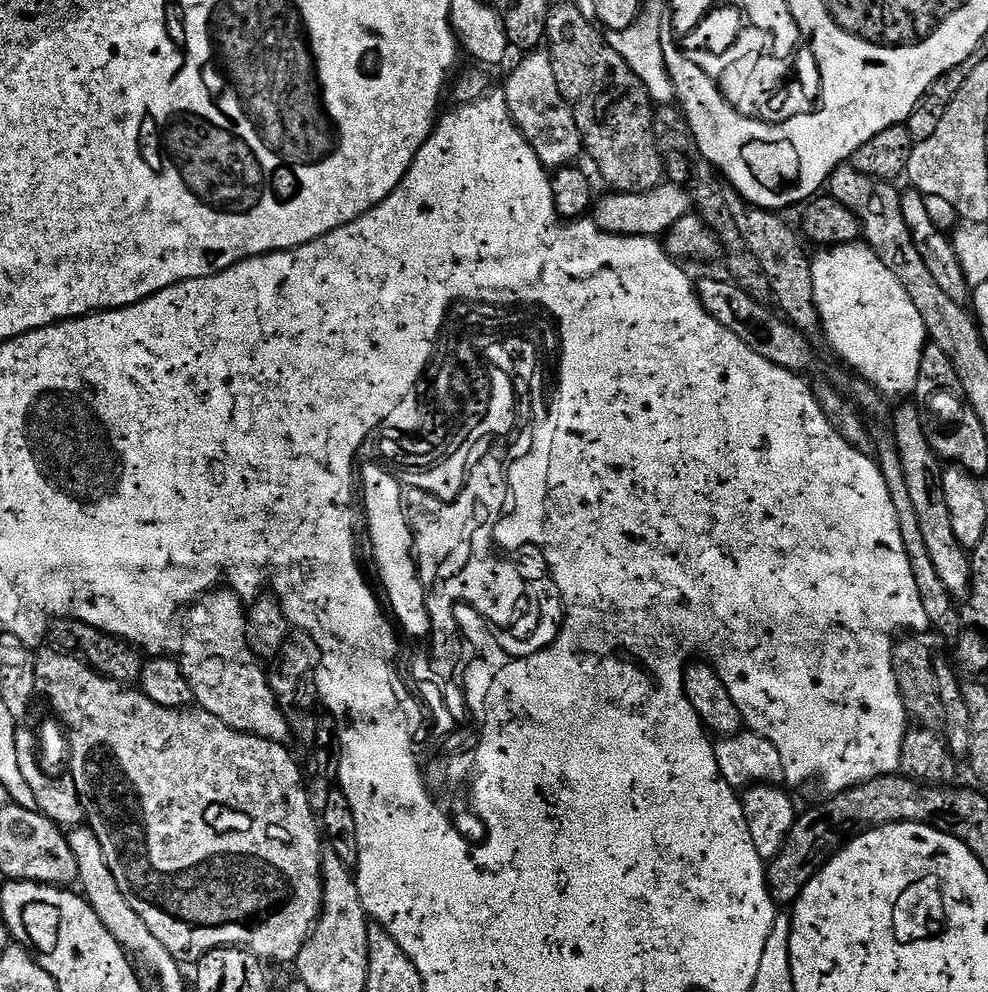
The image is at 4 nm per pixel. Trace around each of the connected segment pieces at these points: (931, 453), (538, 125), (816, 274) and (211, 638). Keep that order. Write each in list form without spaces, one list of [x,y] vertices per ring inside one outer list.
[[[904,402],[900,409],[890,416],[890,435],[896,442],[896,449],[902,458],[902,474],[906,474],[906,486],[910,489],[910,498],[914,502],[914,511],[918,514],[918,523],[922,529],[922,539],[926,542],[926,551],[938,569],[938,574],[957,598],[967,597],[972,586],[972,558],[969,549],[958,542],[954,534],[954,526],[950,523],[950,509],[946,506],[946,490],[944,489],[944,469],[939,456],[930,446],[926,438],[926,430],[922,430],[922,418],[919,407],[912,402]]]
[[[533,50],[523,59],[509,74],[508,85],[502,88],[508,109],[545,168],[559,170],[575,165],[579,161],[576,159],[584,152],[584,139],[566,98],[562,98],[562,90],[558,90],[558,78],[554,76],[552,60],[544,50]]]
[[[843,244],[817,253],[812,260],[812,277],[823,335],[828,335],[833,350],[849,369],[862,374],[885,396],[911,397],[928,340],[918,306],[910,302],[910,294],[902,291],[902,282],[882,266],[867,244]]]
[[[216,590],[203,597],[187,613],[178,663],[190,682],[193,701],[205,712],[234,730],[284,744],[293,734],[271,689],[265,665],[248,648],[249,617],[246,612],[244,616],[244,608],[245,601],[231,590]]]

